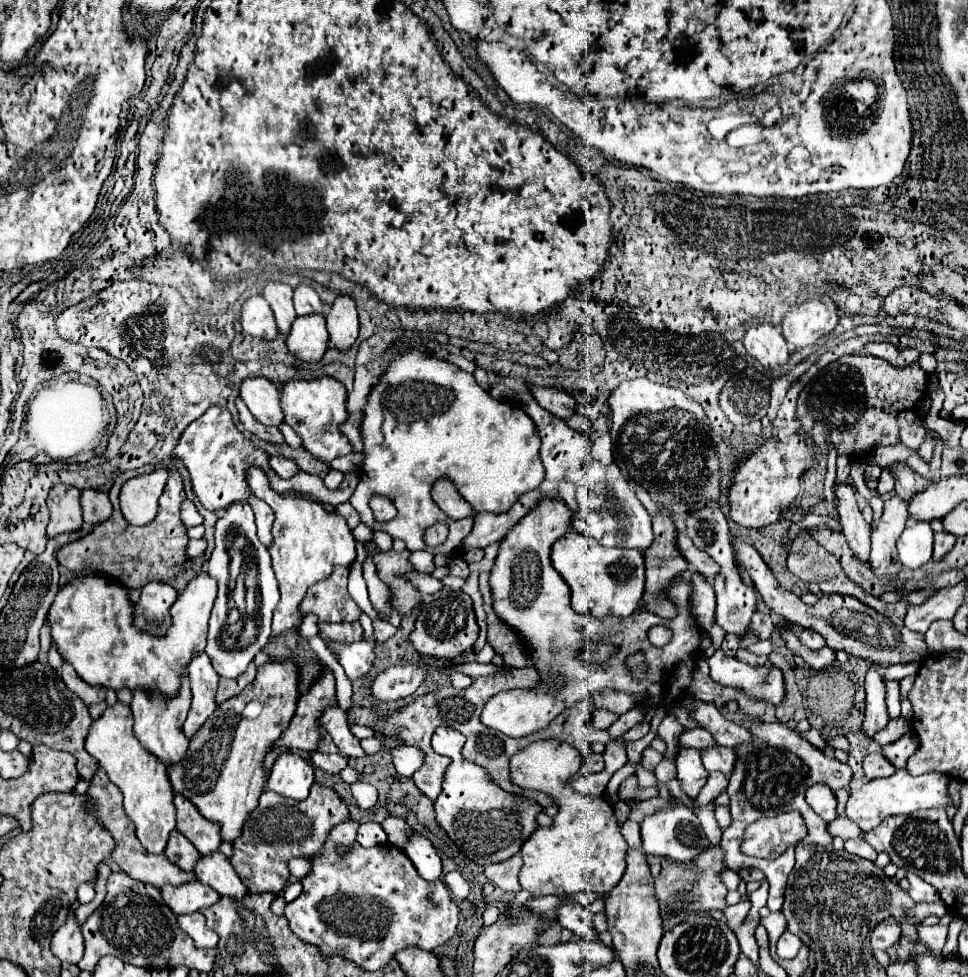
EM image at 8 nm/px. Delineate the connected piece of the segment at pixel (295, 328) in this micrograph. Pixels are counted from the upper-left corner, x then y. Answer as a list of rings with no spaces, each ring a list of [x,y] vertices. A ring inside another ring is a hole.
[[[323,314],[297,316],[287,336],[289,352],[305,362],[319,362],[327,350],[327,328]]]

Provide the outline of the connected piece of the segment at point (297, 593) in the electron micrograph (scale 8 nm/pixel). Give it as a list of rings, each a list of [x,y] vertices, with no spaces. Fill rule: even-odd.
[[[251,466],[247,468],[247,484],[249,488],[253,490],[253,494],[257,498],[261,498],[263,502],[267,502],[271,506],[271,510],[275,512],[275,522],[273,522],[273,528],[271,528],[271,534],[273,534],[273,542],[269,546],[269,554],[271,554],[271,560],[273,560],[273,570],[277,574],[277,580],[279,580],[279,592],[281,592],[281,600],[273,612],[273,632],[271,632],[271,640],[279,638],[281,634],[285,632],[297,632],[299,630],[299,618],[297,618],[297,606],[301,604],[305,592],[309,586],[313,586],[319,581],[325,580],[329,577],[335,568],[335,564],[339,566],[351,566],[351,562],[355,560],[355,538],[351,534],[351,528],[347,526],[345,518],[337,516],[335,512],[329,512],[327,508],[321,506],[321,502],[317,500],[309,500],[307,496],[299,496],[299,494],[279,494],[275,492],[271,486],[269,486],[269,478],[267,474],[257,468],[257,466]]]

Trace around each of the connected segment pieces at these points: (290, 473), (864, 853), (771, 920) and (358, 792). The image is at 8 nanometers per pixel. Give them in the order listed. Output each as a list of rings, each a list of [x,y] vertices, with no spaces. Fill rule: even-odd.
[[[269,456],[269,466],[279,478],[293,478],[299,472],[299,466],[295,464],[295,460],[285,456]]]
[[[863,836],[847,840],[845,842],[845,850],[851,852],[851,854],[855,854],[855,856],[861,856],[865,860],[871,860],[871,862],[877,858],[877,852],[873,848],[869,848],[869,844],[863,840]]]
[[[781,912],[769,914],[767,918],[761,918],[761,924],[767,928],[767,934],[769,934],[769,948],[771,948],[771,952],[773,952],[779,936],[781,936],[781,920],[783,920]]]
[[[355,782],[355,784],[351,784],[351,790],[353,790],[353,798],[357,800],[357,804],[363,810],[369,810],[369,808],[373,808],[377,804],[377,790],[371,784]]]

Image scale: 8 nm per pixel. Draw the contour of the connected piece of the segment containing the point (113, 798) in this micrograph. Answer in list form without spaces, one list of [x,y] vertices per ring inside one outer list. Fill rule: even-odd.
[[[97,766],[97,772],[91,780],[91,786],[89,786],[89,792],[87,792],[93,800],[93,810],[95,810],[95,816],[103,822],[105,830],[109,830],[109,834],[113,836],[115,840],[115,850],[113,850],[113,862],[125,872],[129,874],[133,880],[139,880],[139,882],[145,882],[145,884],[151,884],[151,886],[165,886],[165,884],[173,884],[173,886],[179,886],[183,882],[189,882],[193,880],[193,872],[181,872],[181,868],[177,868],[175,864],[171,864],[163,854],[161,856],[155,856],[155,854],[149,854],[143,850],[141,842],[137,840],[135,836],[135,824],[131,822],[131,818],[125,814],[123,810],[123,796],[121,792],[117,790],[115,784],[111,784],[111,780],[107,778],[105,770],[101,766]]]

